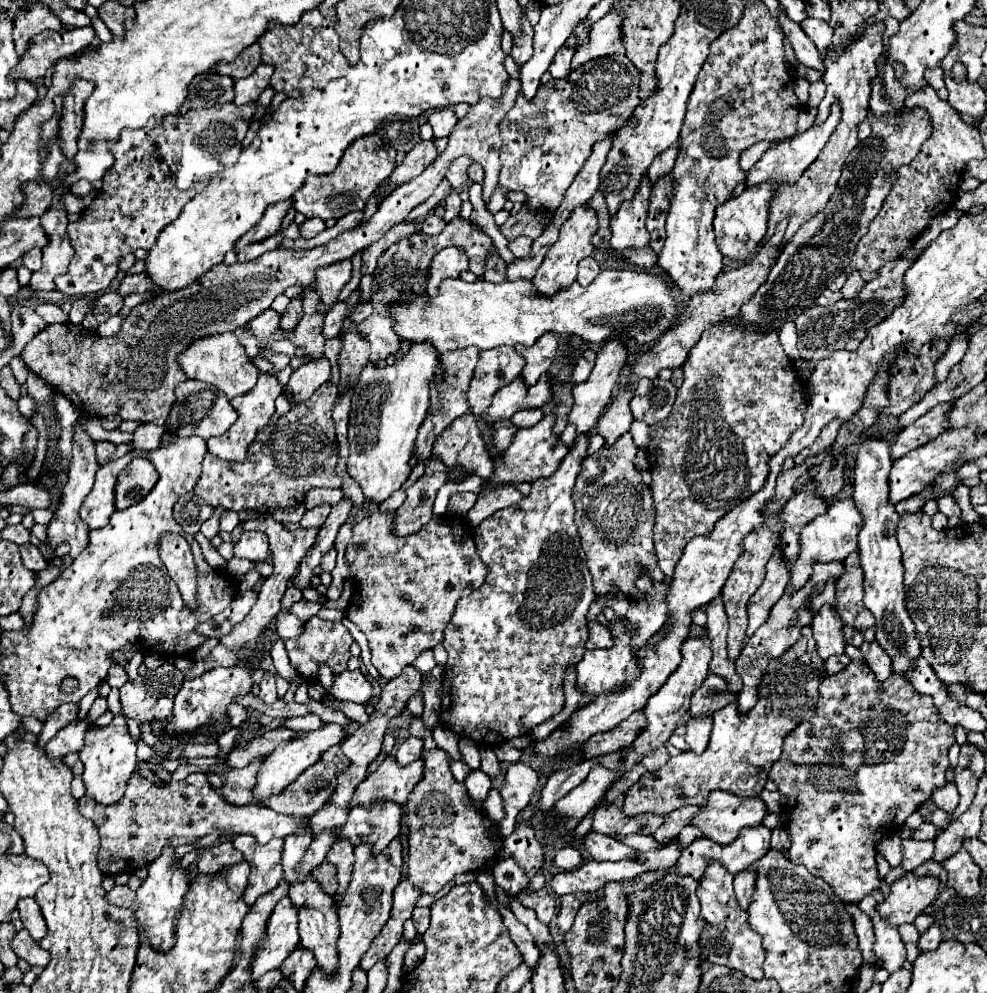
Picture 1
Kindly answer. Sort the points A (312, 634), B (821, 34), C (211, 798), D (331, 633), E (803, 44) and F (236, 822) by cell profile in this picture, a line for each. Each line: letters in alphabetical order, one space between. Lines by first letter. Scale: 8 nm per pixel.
A D
B
C F
E

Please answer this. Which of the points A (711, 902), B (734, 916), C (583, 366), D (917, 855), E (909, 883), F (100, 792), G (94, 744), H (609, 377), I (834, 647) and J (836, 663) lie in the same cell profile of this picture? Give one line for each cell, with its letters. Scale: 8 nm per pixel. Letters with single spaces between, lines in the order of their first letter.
A B
C
D
E
F G
H
I
J

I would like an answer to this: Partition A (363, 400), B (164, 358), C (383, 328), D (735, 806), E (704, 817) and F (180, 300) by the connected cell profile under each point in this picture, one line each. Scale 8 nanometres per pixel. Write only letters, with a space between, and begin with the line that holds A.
A
B F
C
D E

